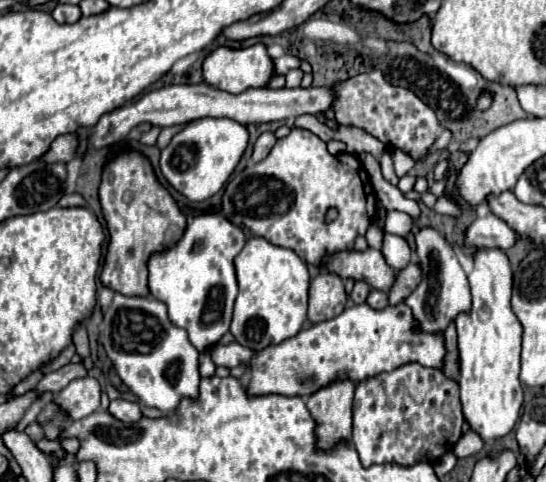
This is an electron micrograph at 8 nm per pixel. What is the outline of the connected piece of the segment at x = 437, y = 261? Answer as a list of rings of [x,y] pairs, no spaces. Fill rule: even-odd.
[[[429,227],[427,229],[421,229],[415,235],[415,241],[417,241],[419,263],[423,267],[423,281],[405,299],[405,303],[411,307],[413,317],[417,321],[415,331],[443,333],[447,329],[447,323],[455,321],[455,317],[459,313],[471,311],[471,293],[469,293],[467,275],[461,269],[453,247],[435,229],[429,229]]]

